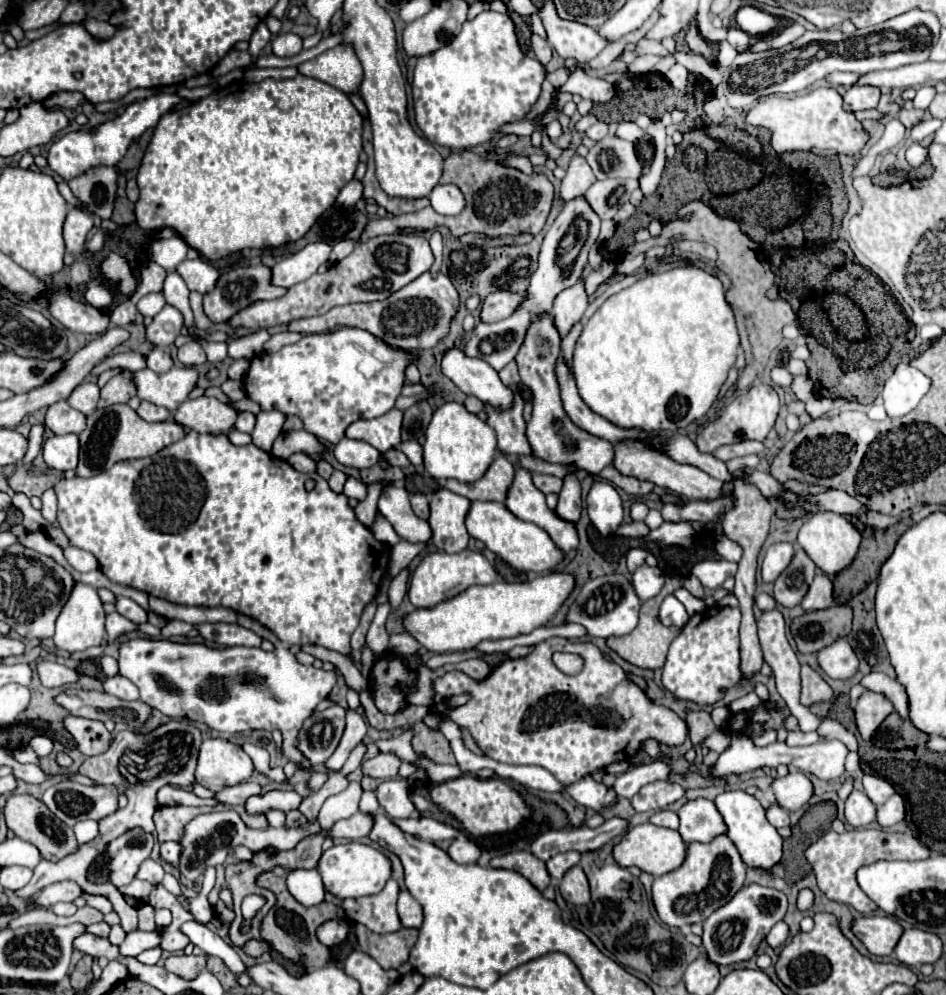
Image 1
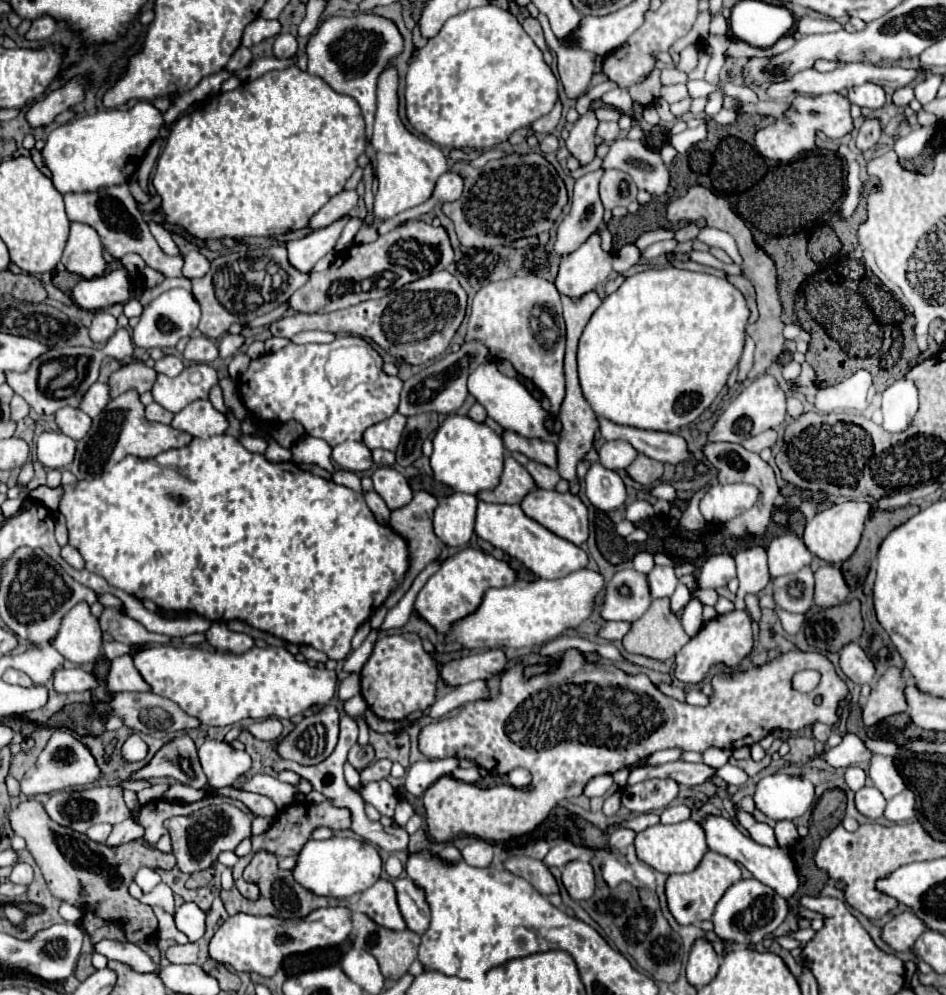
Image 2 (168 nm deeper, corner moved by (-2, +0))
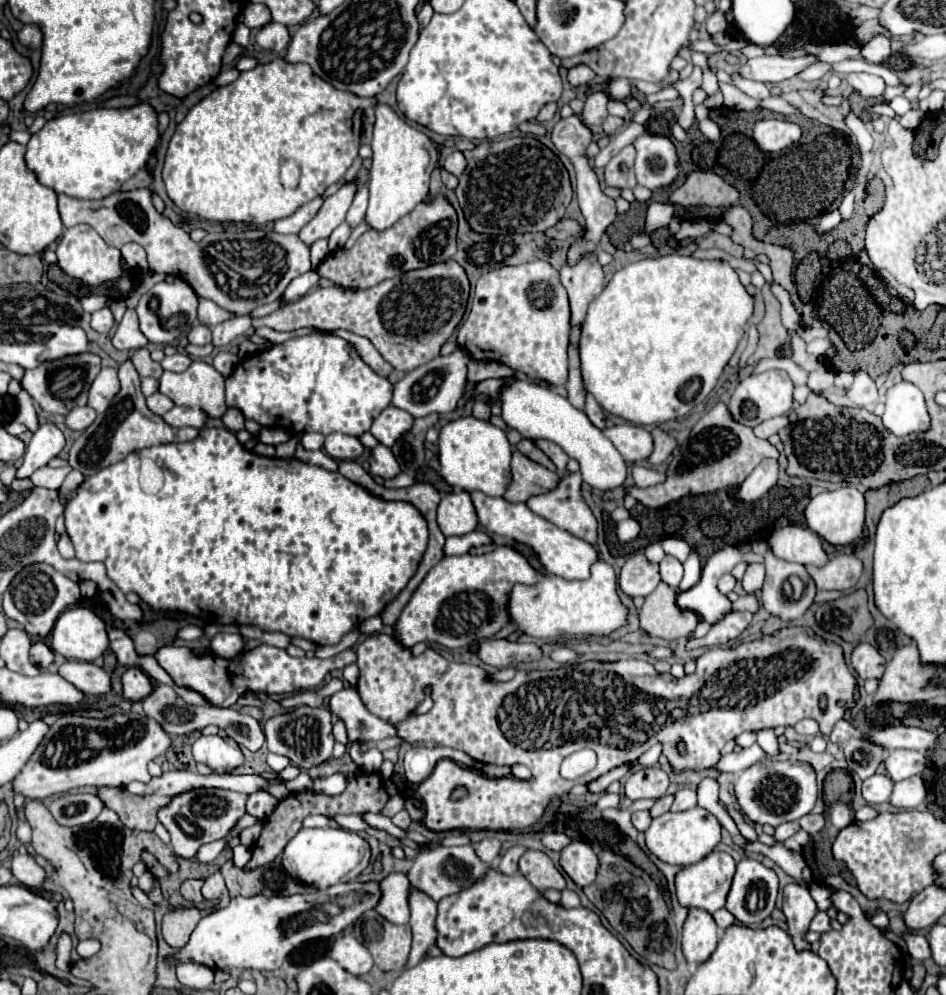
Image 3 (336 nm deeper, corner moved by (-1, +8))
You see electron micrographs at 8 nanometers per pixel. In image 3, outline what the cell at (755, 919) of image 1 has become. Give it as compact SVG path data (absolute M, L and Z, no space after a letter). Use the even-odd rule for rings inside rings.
M741 860L727 894L725 908L739 924L757 926L775 910L779 894L777 874L757 860Z

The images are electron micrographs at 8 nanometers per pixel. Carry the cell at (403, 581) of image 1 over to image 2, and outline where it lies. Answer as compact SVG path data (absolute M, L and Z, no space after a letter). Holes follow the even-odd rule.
M416 492L414 498L410 500L410 504L406 504L406 506L402 506L402 508L390 512L390 526L392 526L402 538L406 538L406 542L408 542L408 548L410 548L410 570L408 570L404 582L402 582L402 584L388 596L388 600L384 602L384 606L386 606L388 610L394 608L394 606L402 600L402 596L404 596L404 594L408 592L408 588L412 586L414 578L416 578L432 560L436 560L436 558L442 554L442 550L446 548L446 544L434 534L434 528L432 528L432 514L434 514L436 506L438 506L438 502L436 502L436 498L434 498L432 494L428 494L428 492Z

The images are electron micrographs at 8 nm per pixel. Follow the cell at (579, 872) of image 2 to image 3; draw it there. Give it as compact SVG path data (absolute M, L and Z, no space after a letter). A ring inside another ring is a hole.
M573 840L569 846L565 846L565 850L561 850L559 864L565 870L565 874L579 888L585 888L595 882L599 864L597 864L597 856L589 844L585 844L581 840Z

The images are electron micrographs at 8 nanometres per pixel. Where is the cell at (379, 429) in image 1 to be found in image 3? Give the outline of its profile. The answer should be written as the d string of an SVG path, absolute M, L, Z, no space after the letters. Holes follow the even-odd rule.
M387 406L375 420L371 426L371 434L385 446L393 446L393 442L405 434L405 430L409 430L409 426L413 426L413 416L405 414L405 410L395 408L395 406Z

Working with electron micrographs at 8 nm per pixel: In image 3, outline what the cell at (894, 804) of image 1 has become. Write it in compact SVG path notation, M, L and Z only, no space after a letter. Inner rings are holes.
M913 776L913 778L897 782L889 802L903 810L919 808L925 802L925 784L921 782L921 776Z

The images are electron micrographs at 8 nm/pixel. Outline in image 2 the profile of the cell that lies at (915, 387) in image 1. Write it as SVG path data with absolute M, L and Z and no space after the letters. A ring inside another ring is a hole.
M898 380L882 392L884 428L892 434L906 430L918 412L918 388L910 380Z

